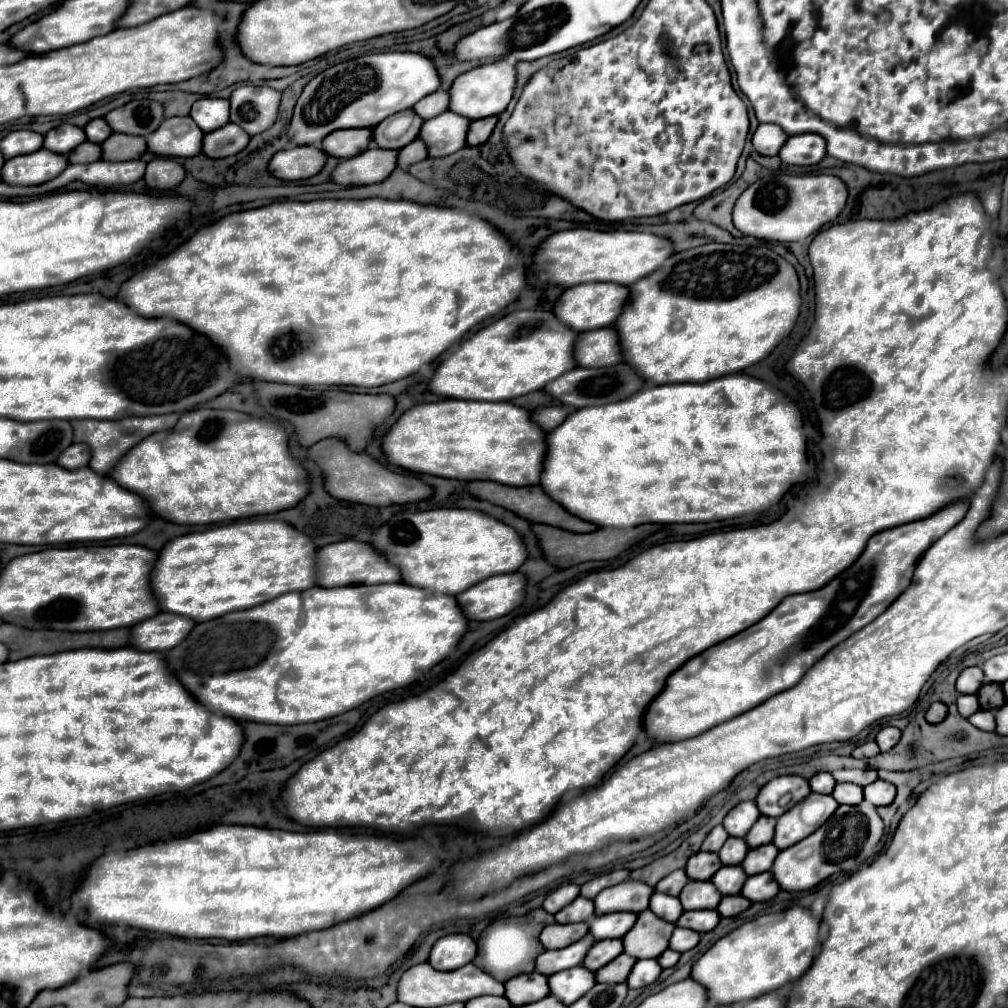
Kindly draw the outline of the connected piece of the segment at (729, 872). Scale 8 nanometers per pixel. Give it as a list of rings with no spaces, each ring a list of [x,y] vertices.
[[[722,866],[714,876],[712,876],[712,882],[714,886],[720,890],[722,896],[728,896],[728,894],[740,894],[744,882],[746,882],[746,874],[744,874],[744,868],[742,866]]]

